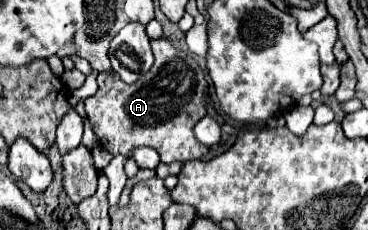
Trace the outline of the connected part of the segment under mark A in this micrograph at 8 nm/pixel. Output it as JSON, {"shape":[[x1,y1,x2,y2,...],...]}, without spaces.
{"shape":[[166,38,152,40,152,52,154,66,134,84,124,84,116,74,100,72,96,76,98,92,84,98,86,116,94,134,112,156,122,154,130,158,136,148,148,146,160,154,160,162,164,164,204,158,208,148,192,132,194,124,206,116,202,100,208,94,208,82,204,72,190,54,180,52]]}

